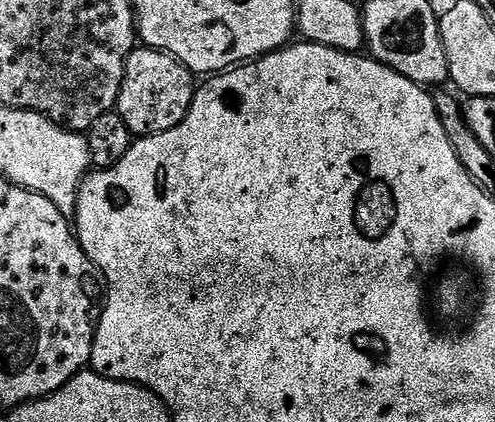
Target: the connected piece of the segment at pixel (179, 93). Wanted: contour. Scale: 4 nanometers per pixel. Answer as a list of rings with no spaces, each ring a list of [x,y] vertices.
[[[144,46],[134,47],[125,63],[125,77],[115,111],[121,115],[123,122],[127,122],[127,126],[132,130],[134,137],[154,136],[160,132],[166,132],[179,126],[185,115],[189,113],[195,91],[193,80],[195,80],[194,73],[178,62],[175,57],[170,56],[168,52],[159,52],[156,48]]]

